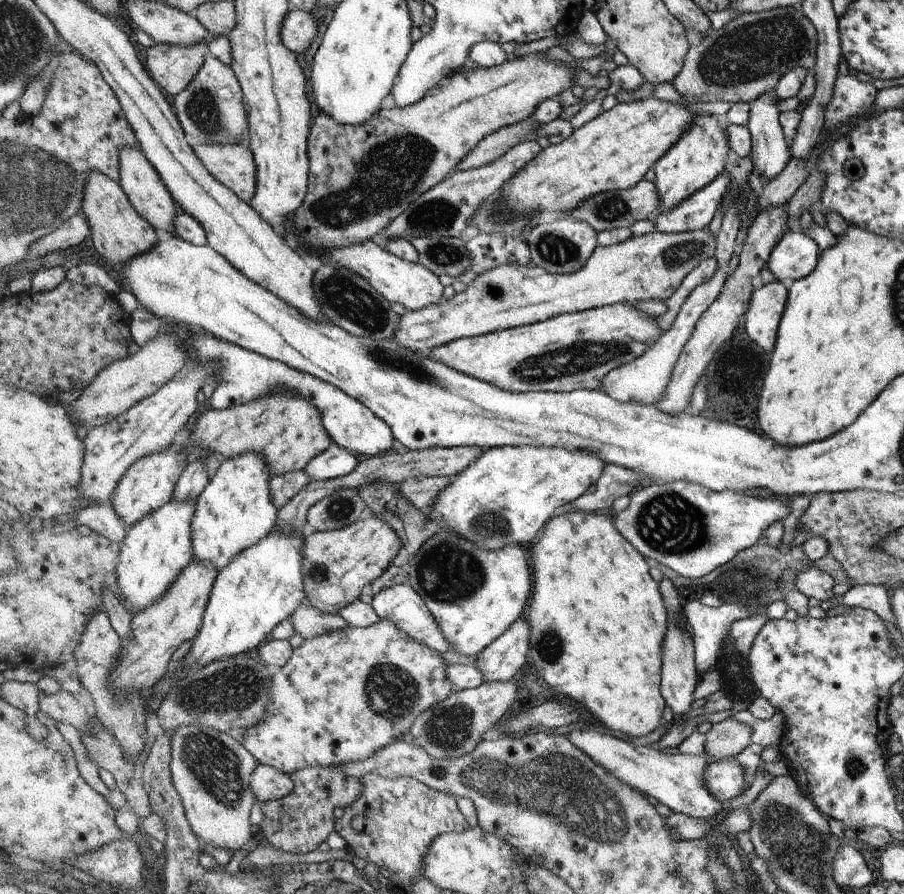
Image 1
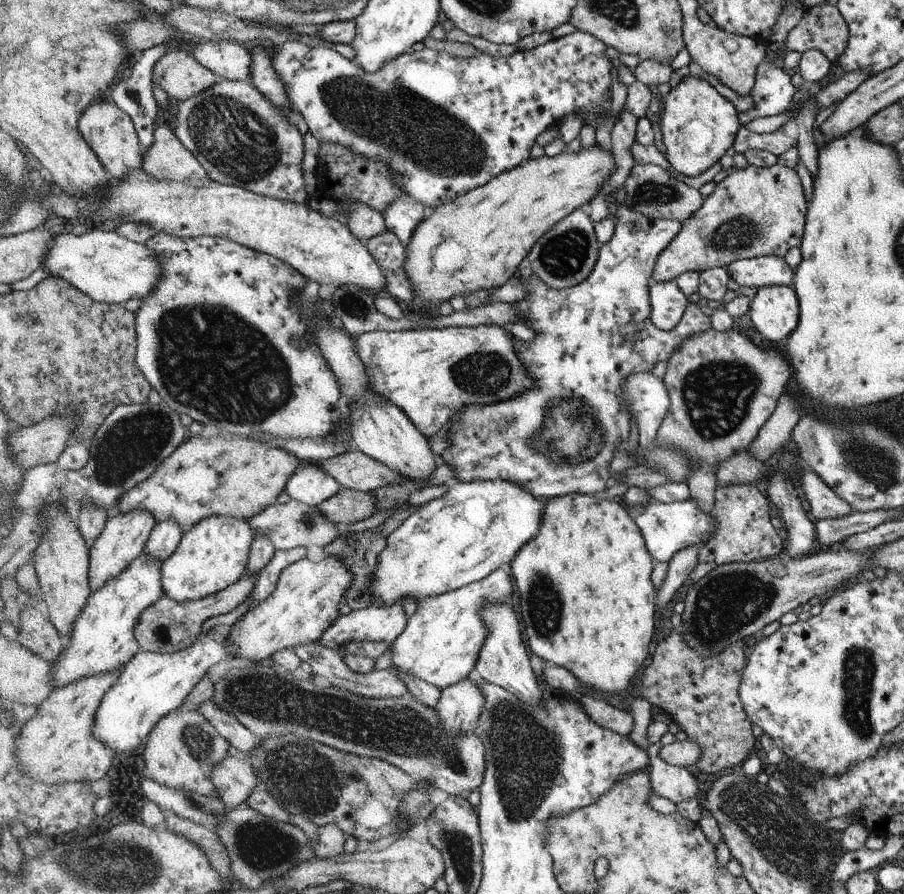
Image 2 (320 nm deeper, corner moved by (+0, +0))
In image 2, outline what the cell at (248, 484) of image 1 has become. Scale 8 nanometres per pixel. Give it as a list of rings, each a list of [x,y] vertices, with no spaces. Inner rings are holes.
[[[214,514],[185,533],[180,548],[164,563],[164,590],[178,602],[200,600],[224,590],[246,574],[255,540],[252,518],[228,518]]]

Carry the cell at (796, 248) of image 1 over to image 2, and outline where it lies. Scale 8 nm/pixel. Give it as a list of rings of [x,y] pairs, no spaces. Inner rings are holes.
[[[780,257],[740,259],[725,266],[730,278],[750,293],[772,285],[791,285],[794,271]]]

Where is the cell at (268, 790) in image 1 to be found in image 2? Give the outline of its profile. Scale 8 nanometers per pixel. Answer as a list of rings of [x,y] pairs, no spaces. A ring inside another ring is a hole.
[[[226,756],[212,767],[212,782],[228,812],[246,803],[250,793],[259,788],[252,765],[244,756]]]

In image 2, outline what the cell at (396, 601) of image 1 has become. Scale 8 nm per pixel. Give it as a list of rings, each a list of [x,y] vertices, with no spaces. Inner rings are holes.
[[[402,602],[392,606],[373,604],[362,610],[354,610],[348,616],[340,616],[320,638],[320,644],[336,650],[340,657],[342,646],[352,640],[386,642],[391,645],[407,626]]]

